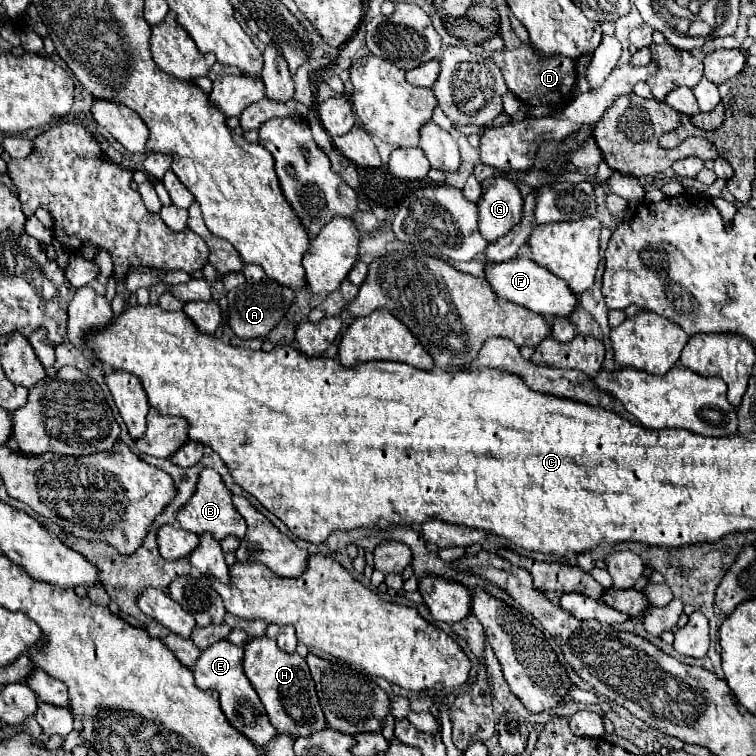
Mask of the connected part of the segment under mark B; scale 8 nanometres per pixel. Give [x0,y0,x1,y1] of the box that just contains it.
[177,468,247,540]

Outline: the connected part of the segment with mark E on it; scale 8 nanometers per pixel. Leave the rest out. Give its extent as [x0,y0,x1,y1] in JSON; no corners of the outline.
[193,640,277,746]

